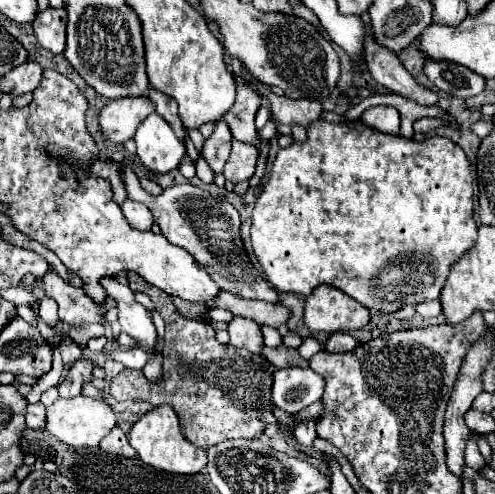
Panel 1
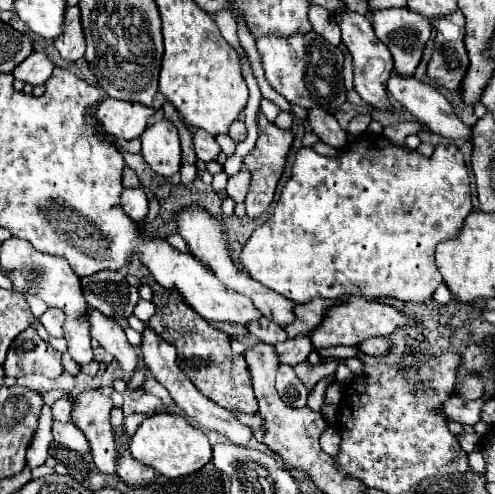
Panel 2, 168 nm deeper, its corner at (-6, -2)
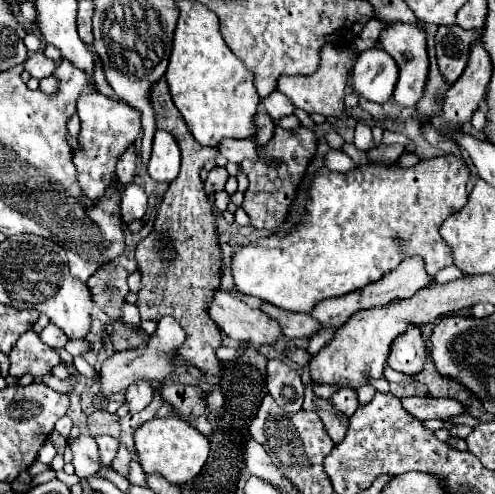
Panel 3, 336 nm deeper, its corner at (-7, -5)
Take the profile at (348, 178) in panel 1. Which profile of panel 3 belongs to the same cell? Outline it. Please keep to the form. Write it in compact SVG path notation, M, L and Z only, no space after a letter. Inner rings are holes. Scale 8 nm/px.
M440 155L440 157L434 157L434 159L426 159L426 161L420 161L416 163L414 167L410 169L400 169L398 165L374 165L374 163L366 163L366 165L360 165L356 167L354 171L350 173L332 173L328 169L322 169L314 179L312 179L312 185L310 185L310 199L306 203L306 213L302 217L302 225L292 231L290 235L286 237L278 237L278 235L270 235L270 237L264 237L264 239L258 239L246 247L242 247L234 257L232 257L232 277L234 277L234 287L236 291L244 293L244 295L252 295L252 297L258 297L270 305L276 305L280 309L286 309L286 311L296 311L296 313L312 313L312 309L316 307L316 303L324 301L324 299L330 299L330 297L340 297L340 295L346 295L346 293L352 293L356 289L362 289L366 287L368 283L374 283L378 281L386 271L392 271L398 267L398 263L404 259L404 257L422 257L426 261L426 271L428 275L436 275L440 269L452 265L452 249L448 249L448 243L440 237L440 225L452 215L456 213L458 209L462 209L468 201L468 191L466 191L466 183L468 183L468 165L464 159L456 157L456 155ZM396 239L402 239L402 245L396 243Z

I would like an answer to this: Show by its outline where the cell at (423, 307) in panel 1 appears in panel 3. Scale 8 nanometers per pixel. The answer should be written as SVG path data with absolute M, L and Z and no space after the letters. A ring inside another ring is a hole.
M452 265L452 267L446 267L446 269L442 269L440 273L436 273L436 283L450 283L450 281L454 281L454 279L460 279L462 275L464 275L464 273L456 271L454 265Z

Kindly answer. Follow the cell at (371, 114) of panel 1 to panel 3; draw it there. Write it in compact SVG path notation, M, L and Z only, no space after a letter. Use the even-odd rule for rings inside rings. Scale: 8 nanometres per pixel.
M368 49L358 55L352 69L352 89L356 95L384 105L398 81L398 65L384 49Z

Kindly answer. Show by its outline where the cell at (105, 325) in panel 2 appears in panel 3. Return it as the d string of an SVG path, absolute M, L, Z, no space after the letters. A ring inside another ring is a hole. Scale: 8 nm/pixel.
M136 381L126 389L124 403L128 405L128 413L138 413L152 401L154 387L148 381Z

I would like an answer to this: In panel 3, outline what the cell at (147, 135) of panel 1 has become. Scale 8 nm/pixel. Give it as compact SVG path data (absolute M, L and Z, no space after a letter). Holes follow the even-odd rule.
M156 131L148 173L154 181L172 183L180 173L180 149L168 131Z

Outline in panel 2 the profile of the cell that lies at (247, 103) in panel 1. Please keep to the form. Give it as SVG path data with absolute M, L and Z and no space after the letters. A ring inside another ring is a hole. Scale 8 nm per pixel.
M257 114L257 124L259 124L257 144L249 152L249 156L243 160L247 164L247 168L251 170L251 184L249 184L249 192L247 192L247 198L245 198L245 206L247 206L247 216L249 218L257 218L271 204L277 180L283 174L283 166L285 166L285 158L287 158L289 146L293 142L291 130L279 130L273 122L267 122L263 114Z

